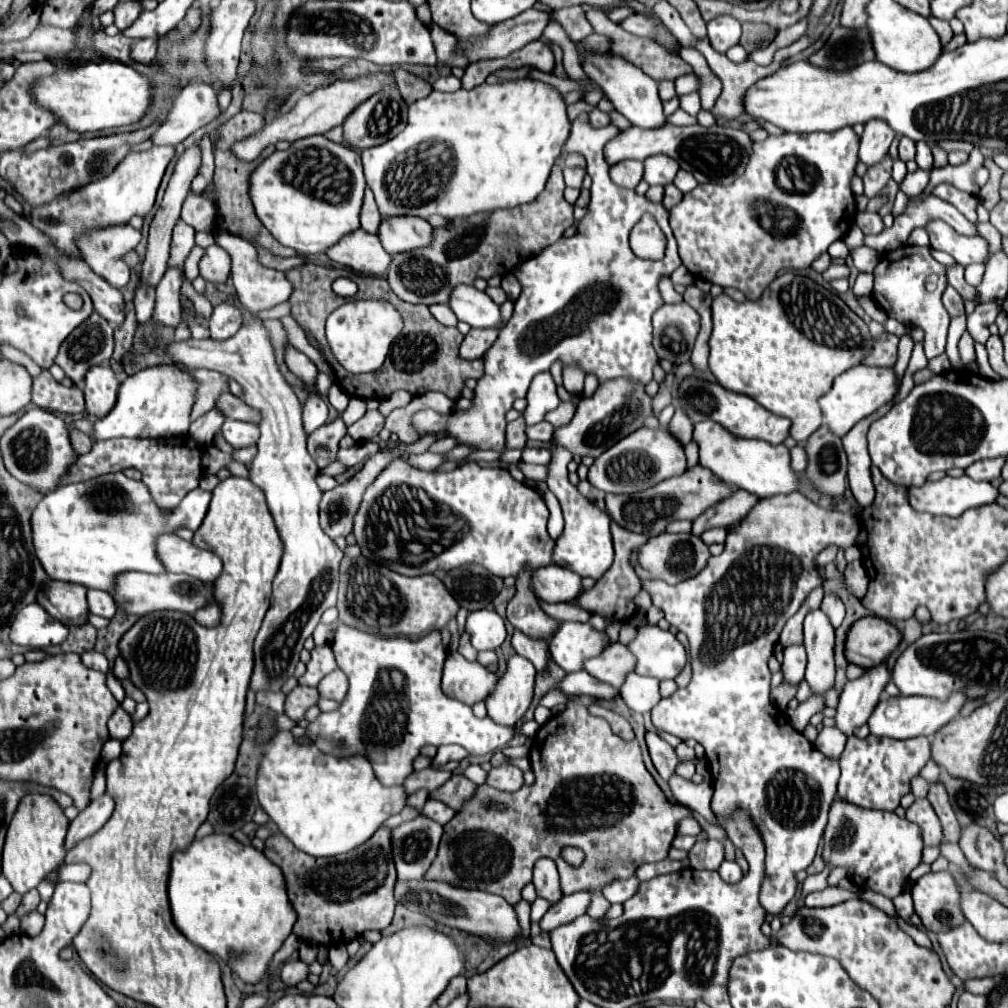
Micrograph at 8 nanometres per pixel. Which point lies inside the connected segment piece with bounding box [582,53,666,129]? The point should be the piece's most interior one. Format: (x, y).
(634, 94)

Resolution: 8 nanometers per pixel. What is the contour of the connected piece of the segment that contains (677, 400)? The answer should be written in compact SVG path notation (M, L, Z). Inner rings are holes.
M688 375L678 383L678 391L676 391L676 397L672 399L672 403L674 403L674 407L682 409L692 419L692 423L712 419L712 421L720 423L722 427L726 427L728 431L732 431L734 435L740 435L740 437L764 439L764 441L778 445L790 435L790 421L788 419L772 415L762 405L758 405L752 397L732 393L732 391L724 389L720 383L702 379L698 375Z

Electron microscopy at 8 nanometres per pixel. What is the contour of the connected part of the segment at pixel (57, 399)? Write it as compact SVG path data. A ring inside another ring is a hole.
M42 369L38 377L34 377L32 385L32 403L56 413L82 413L84 411L84 395L76 387L64 387L58 383L48 369Z

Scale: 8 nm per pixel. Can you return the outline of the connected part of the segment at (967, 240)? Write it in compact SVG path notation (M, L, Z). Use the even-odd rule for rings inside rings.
M928 221L928 227L924 227L932 249L950 253L962 267L970 263L984 263L988 255L988 243L982 237L964 237L958 235L950 225L944 225L944 221Z

